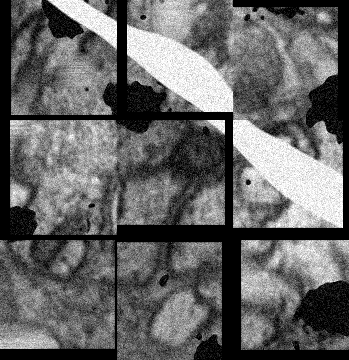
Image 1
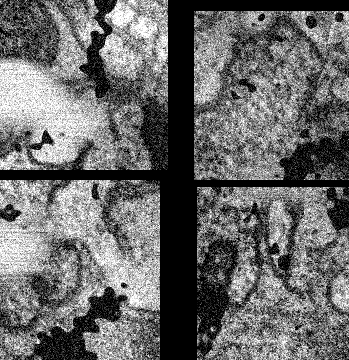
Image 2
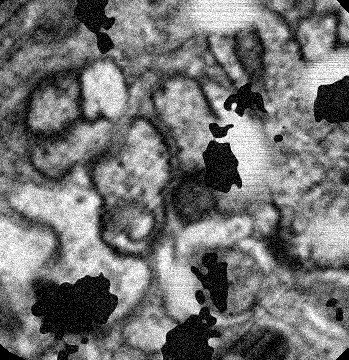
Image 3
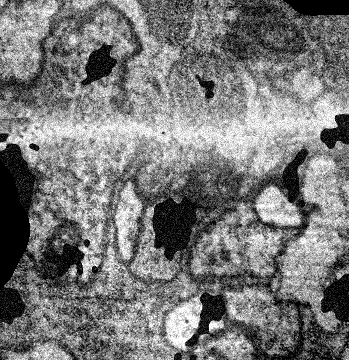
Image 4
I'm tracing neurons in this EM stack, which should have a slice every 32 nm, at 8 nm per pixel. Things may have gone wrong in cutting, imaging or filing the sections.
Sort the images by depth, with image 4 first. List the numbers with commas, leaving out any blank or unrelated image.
4, 2, 1, 3

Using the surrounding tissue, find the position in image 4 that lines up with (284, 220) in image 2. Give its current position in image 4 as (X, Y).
(135, 202)

